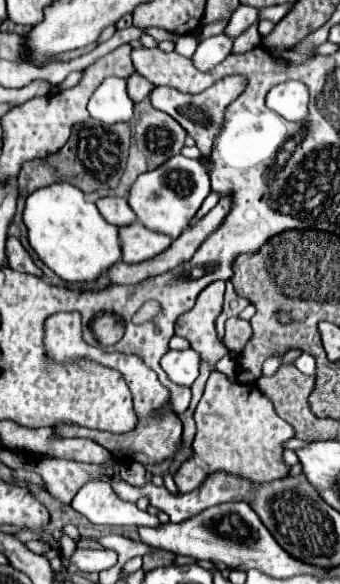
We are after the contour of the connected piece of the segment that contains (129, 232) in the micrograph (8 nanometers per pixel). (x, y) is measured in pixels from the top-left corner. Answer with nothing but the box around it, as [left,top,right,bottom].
[118,223,172,263]

